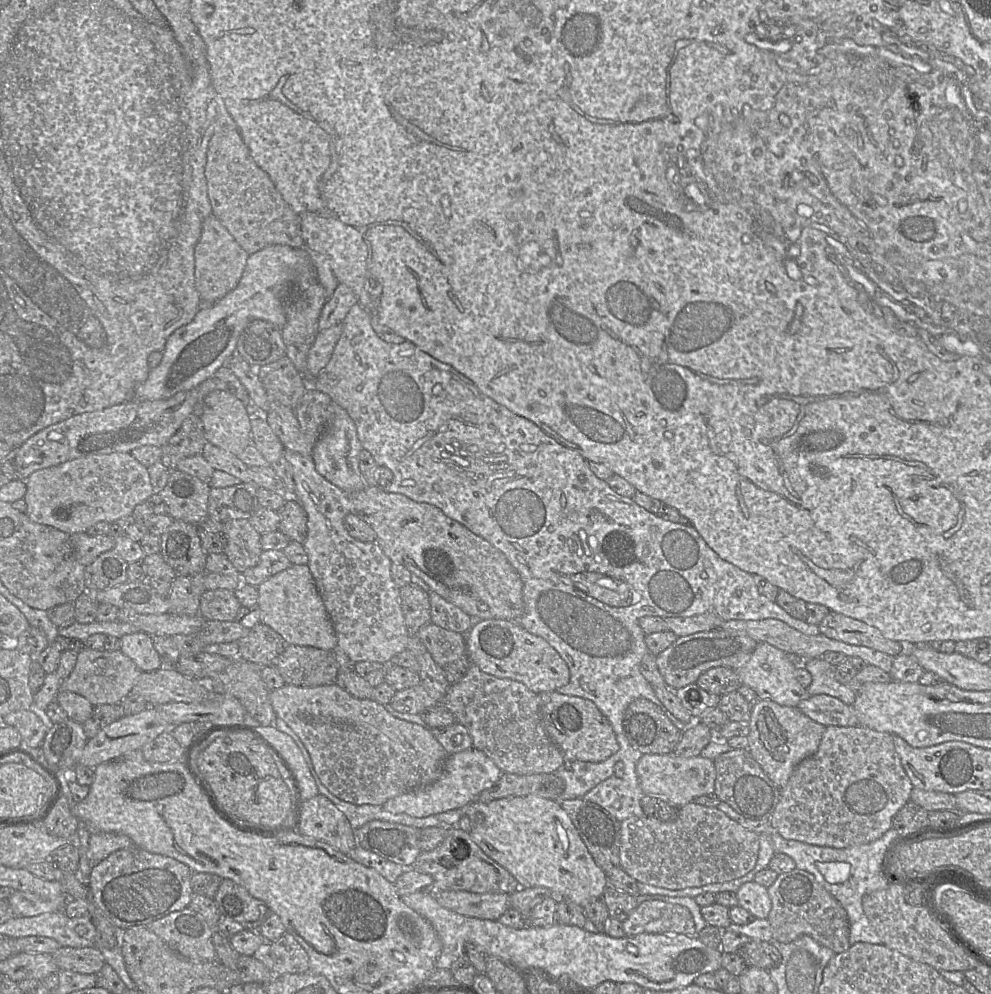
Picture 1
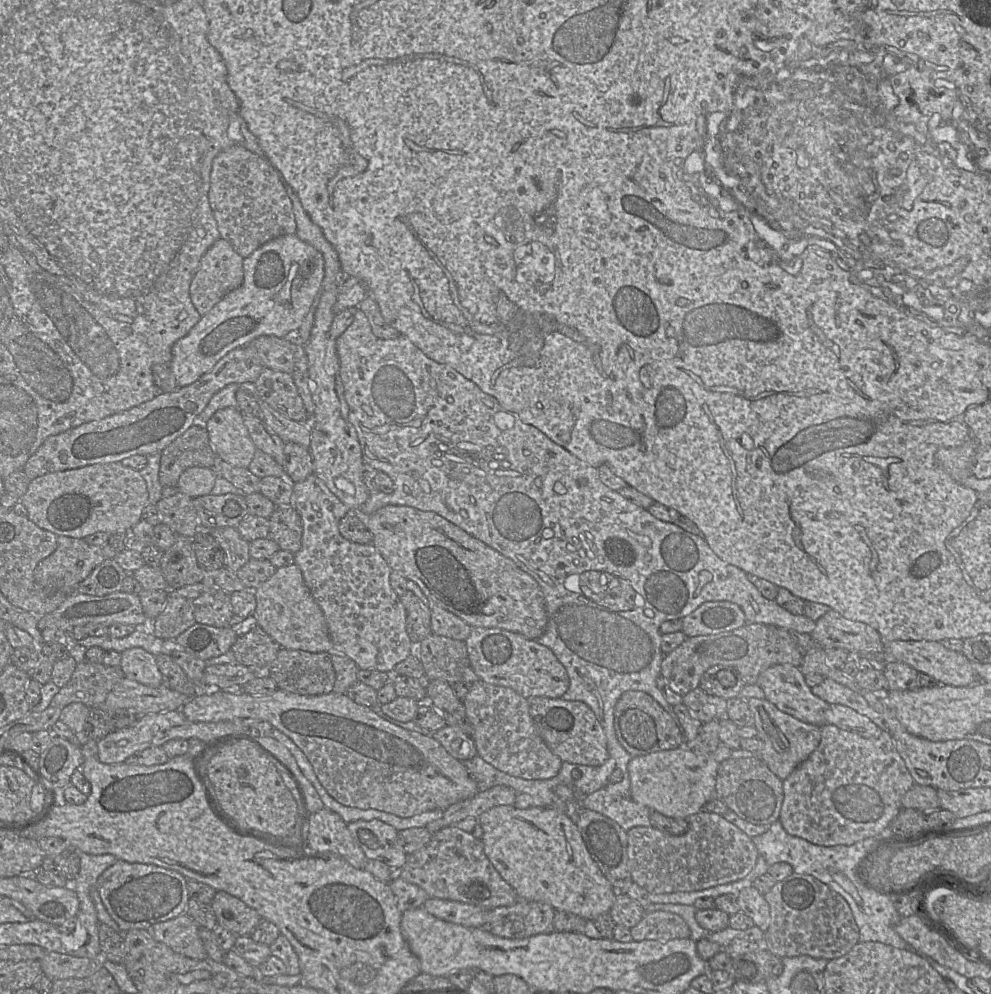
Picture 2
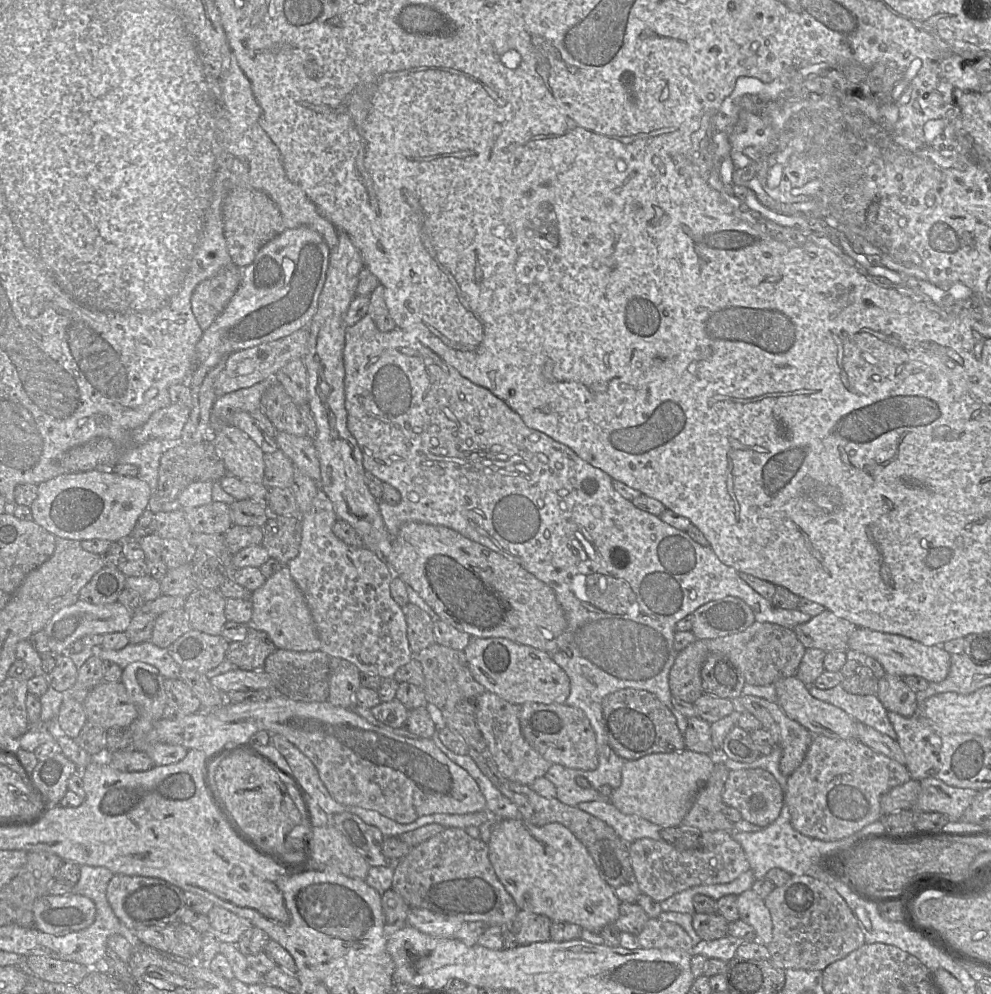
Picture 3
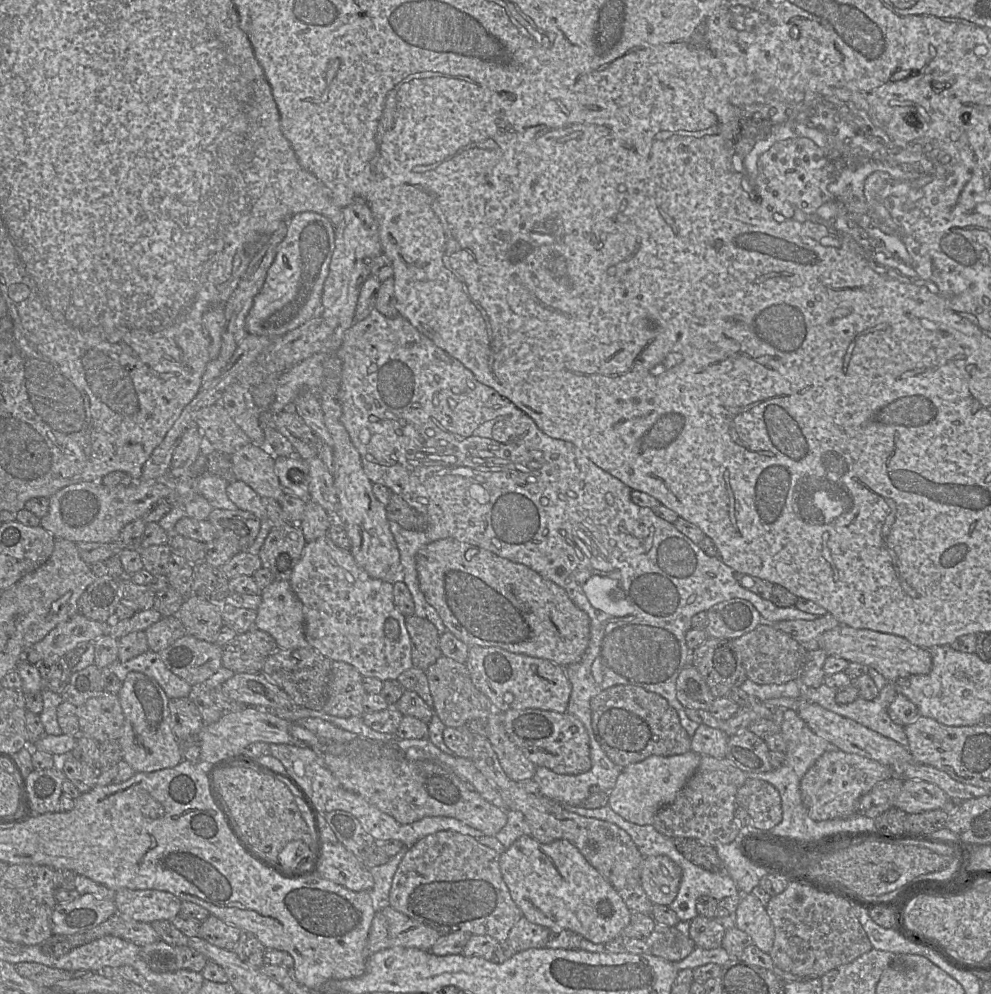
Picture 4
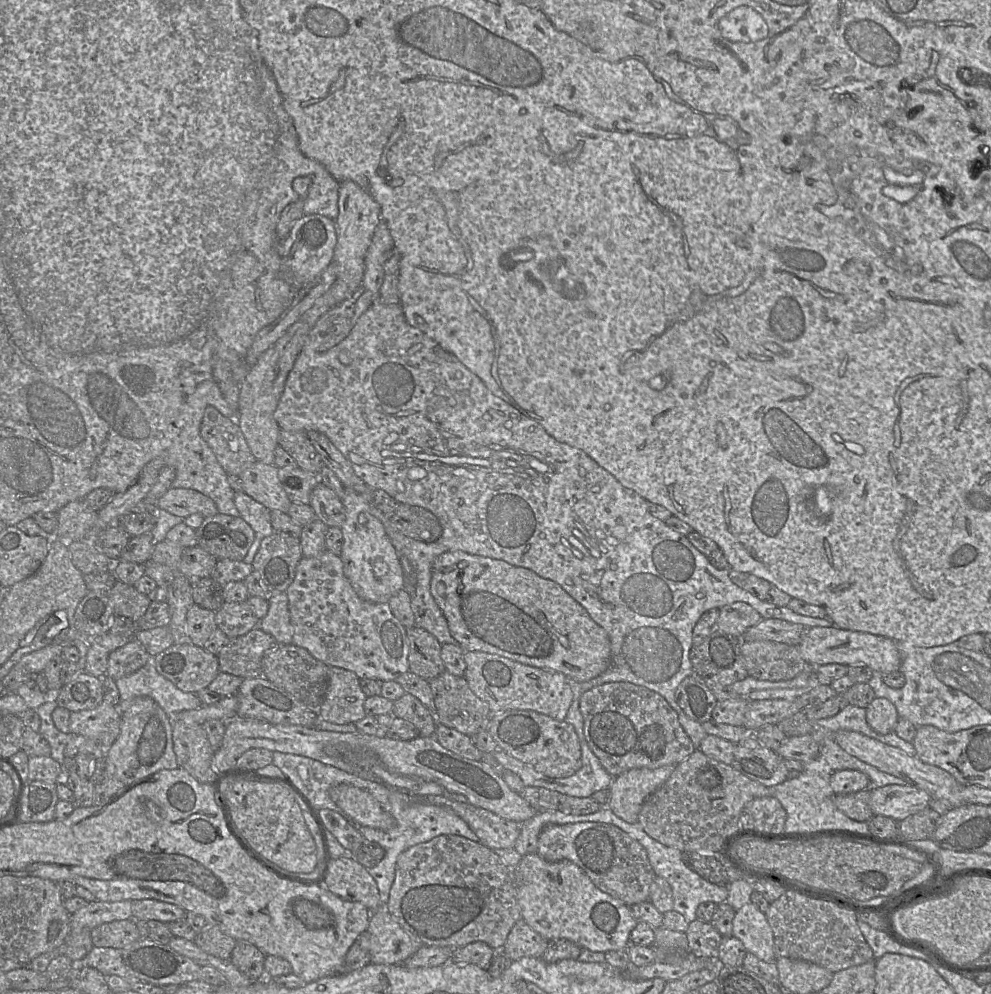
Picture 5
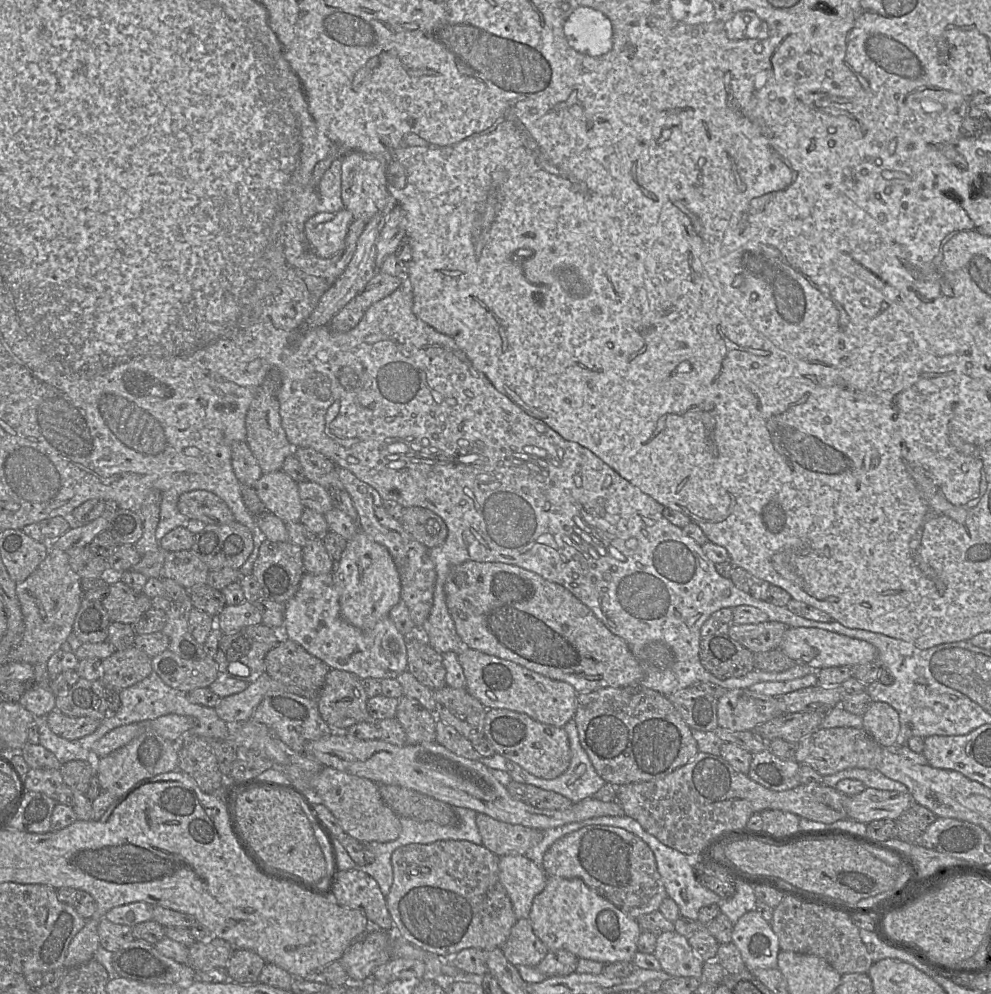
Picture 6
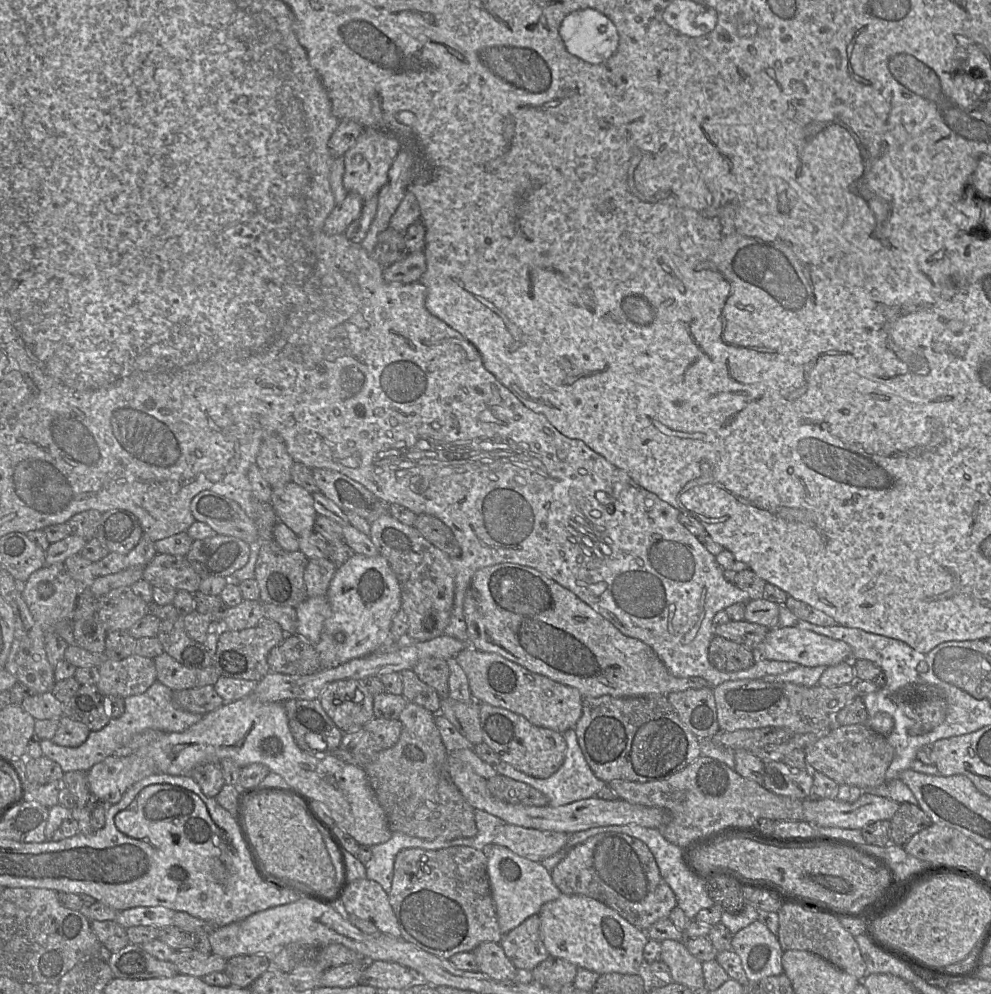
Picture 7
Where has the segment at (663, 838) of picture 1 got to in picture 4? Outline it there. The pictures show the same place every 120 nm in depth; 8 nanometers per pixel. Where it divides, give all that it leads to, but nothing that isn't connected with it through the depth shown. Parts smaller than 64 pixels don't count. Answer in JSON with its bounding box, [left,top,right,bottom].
[640,857,681,906]

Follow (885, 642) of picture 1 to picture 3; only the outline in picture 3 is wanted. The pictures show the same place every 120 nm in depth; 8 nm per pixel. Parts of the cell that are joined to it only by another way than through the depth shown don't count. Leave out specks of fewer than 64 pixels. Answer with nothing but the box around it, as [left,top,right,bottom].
[793,609,857,653]

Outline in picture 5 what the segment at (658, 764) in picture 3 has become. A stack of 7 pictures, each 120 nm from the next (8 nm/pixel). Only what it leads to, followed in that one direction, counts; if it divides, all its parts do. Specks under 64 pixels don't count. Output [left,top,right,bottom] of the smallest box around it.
[608,766,675,823]

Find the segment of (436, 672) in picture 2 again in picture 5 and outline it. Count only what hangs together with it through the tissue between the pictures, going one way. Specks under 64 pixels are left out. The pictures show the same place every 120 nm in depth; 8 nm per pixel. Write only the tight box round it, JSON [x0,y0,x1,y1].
[428,670,491,737]

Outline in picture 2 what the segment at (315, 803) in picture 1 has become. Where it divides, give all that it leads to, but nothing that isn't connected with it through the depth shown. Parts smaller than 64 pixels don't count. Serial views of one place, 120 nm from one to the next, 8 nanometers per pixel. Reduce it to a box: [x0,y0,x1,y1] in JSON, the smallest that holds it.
[304,808,367,870]

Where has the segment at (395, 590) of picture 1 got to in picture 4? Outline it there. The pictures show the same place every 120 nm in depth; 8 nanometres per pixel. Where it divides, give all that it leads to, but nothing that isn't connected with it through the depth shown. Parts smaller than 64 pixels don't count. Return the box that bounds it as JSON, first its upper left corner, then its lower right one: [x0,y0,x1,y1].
[290,536,412,681]

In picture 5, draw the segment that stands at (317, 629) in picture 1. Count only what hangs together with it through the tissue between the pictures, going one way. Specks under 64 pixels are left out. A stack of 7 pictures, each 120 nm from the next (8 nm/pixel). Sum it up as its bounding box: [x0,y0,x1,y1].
[258,592,293,645]

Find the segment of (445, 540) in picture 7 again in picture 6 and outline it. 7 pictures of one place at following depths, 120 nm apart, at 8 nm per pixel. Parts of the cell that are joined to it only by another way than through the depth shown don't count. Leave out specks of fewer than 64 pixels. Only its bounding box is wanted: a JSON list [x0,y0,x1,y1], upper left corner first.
[399,507,448,549]

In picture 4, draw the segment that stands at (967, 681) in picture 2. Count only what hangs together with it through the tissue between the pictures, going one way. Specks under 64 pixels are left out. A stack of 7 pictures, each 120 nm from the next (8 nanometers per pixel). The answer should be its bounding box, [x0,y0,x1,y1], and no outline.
[819,624,932,709]

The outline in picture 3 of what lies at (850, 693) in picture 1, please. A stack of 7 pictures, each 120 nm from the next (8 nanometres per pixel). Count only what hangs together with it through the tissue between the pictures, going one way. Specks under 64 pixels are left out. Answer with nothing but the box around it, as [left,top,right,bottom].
[807,684,897,740]

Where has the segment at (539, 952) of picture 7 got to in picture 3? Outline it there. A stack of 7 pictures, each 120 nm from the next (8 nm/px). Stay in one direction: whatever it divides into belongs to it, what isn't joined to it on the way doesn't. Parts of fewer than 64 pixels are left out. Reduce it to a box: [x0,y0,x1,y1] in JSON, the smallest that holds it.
[510,910,551,945]

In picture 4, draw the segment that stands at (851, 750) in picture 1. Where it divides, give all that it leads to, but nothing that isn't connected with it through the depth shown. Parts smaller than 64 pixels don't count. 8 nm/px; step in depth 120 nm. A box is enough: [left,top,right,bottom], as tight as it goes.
[801,750,893,821]

